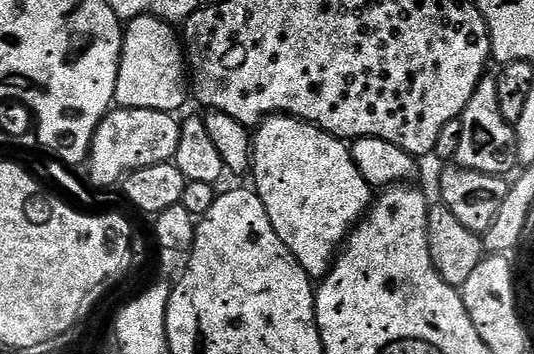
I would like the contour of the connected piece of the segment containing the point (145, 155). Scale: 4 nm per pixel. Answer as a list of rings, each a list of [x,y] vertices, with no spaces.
[[[116,106],[108,111],[99,122],[97,129],[91,132],[95,142],[93,160],[87,161],[87,170],[91,172],[91,182],[111,183],[123,167],[142,169],[143,163],[161,165],[170,163],[177,153],[180,120],[170,111],[153,109],[133,109]]]

